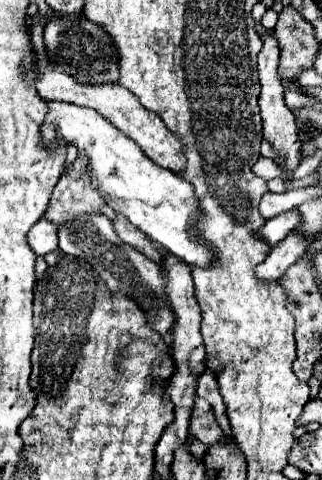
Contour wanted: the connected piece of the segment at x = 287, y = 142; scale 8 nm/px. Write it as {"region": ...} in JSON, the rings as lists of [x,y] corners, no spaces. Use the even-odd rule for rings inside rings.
{"region":[[[270,30],[266,34],[262,34],[260,40],[264,42],[264,46],[258,54],[258,76],[260,76],[260,86],[262,86],[258,104],[260,104],[260,114],[264,120],[264,138],[268,142],[272,142],[272,146],[280,152],[280,156],[282,156],[280,166],[286,170],[294,170],[300,164],[300,142],[296,138],[298,130],[294,124],[294,114],[284,104],[284,84],[282,84],[282,78],[278,76],[280,48],[278,48],[278,42]]]}

